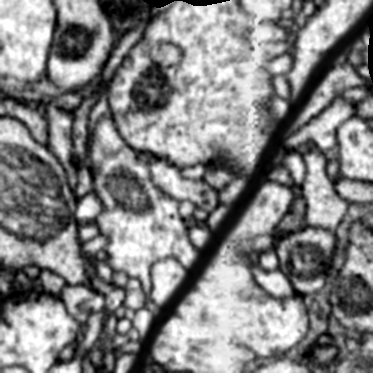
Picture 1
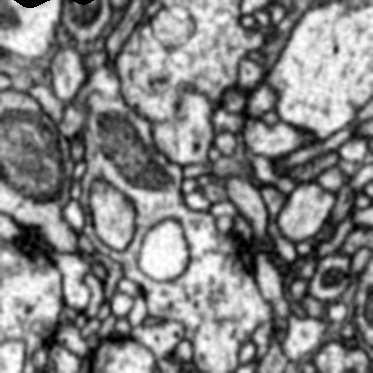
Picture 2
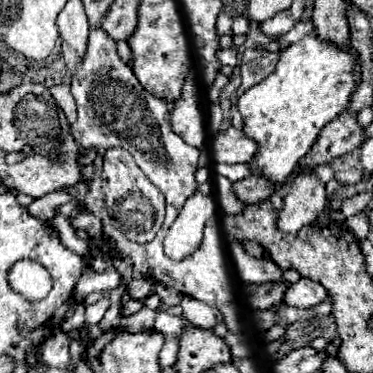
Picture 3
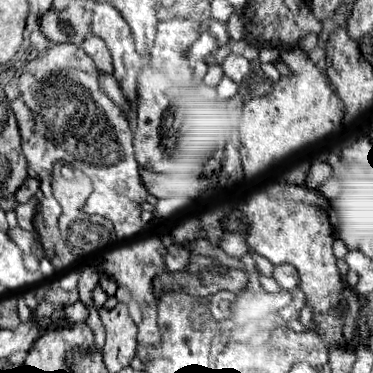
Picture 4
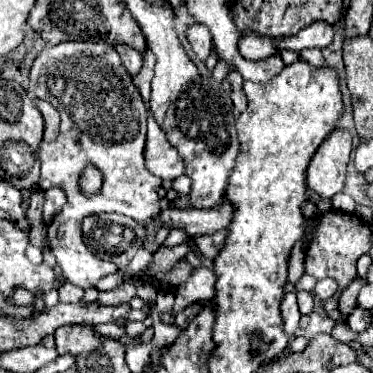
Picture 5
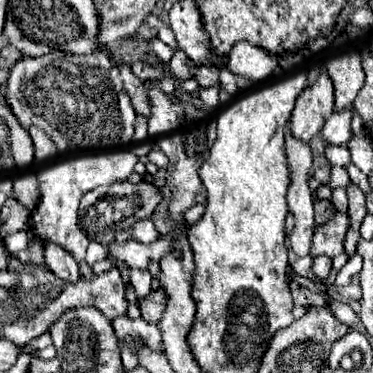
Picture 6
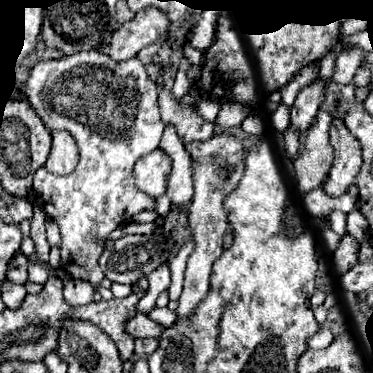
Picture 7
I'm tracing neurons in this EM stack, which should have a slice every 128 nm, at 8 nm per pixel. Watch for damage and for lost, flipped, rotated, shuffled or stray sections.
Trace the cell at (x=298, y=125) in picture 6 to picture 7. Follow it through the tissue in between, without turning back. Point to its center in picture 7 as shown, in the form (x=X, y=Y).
(x=309, y=171)

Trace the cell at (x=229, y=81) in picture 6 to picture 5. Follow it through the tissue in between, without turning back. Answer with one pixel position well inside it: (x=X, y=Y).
(x=285, y=121)

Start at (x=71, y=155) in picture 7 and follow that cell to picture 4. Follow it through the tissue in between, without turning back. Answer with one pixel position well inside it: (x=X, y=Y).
(x=24, y=117)

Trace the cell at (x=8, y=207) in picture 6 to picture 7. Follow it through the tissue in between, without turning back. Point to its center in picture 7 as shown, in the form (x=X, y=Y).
(x=17, y=269)

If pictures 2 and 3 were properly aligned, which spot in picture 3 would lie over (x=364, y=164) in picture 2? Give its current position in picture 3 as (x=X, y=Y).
(x=348, y=172)

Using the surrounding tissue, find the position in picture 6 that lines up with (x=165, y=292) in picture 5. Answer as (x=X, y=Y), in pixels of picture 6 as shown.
(x=157, y=266)

